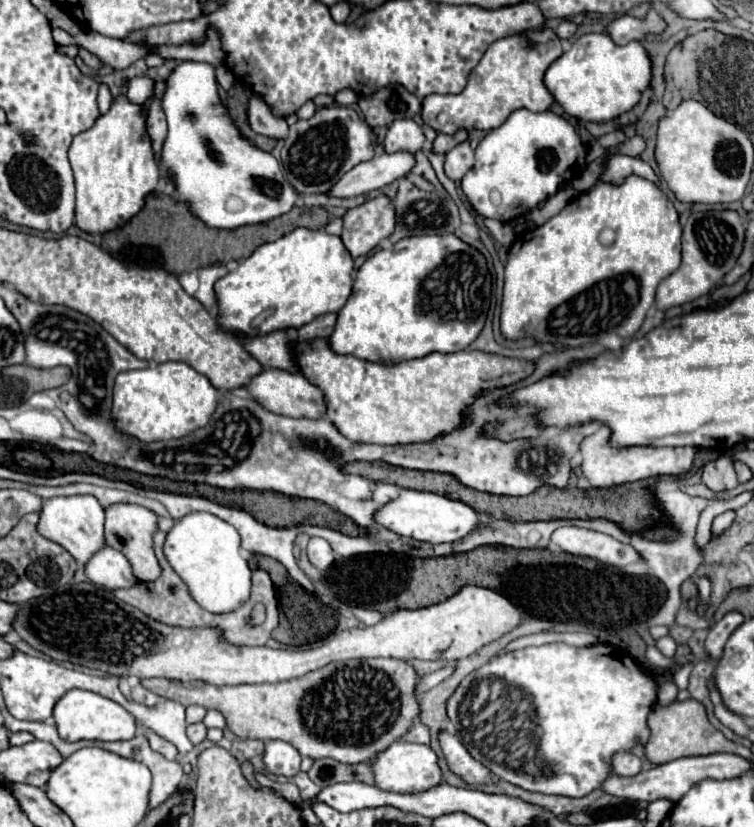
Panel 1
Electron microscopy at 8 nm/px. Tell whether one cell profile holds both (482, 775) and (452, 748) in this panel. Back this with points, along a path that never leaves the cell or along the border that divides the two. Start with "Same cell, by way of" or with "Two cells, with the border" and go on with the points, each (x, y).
Same cell, by way of (467, 762)

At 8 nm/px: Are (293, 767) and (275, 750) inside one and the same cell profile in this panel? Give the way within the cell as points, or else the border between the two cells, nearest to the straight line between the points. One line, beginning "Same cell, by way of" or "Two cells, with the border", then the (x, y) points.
Same cell, by way of (286, 759)

